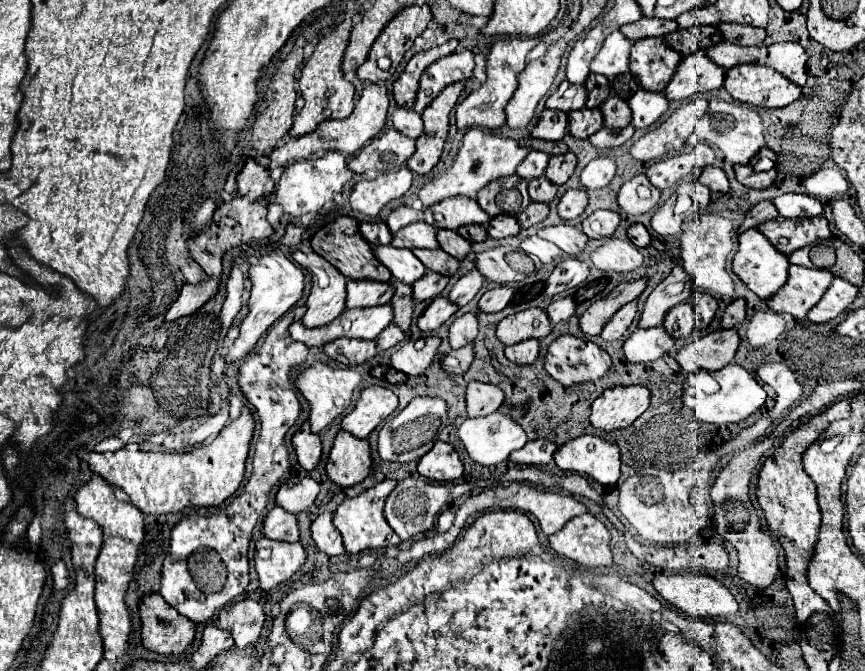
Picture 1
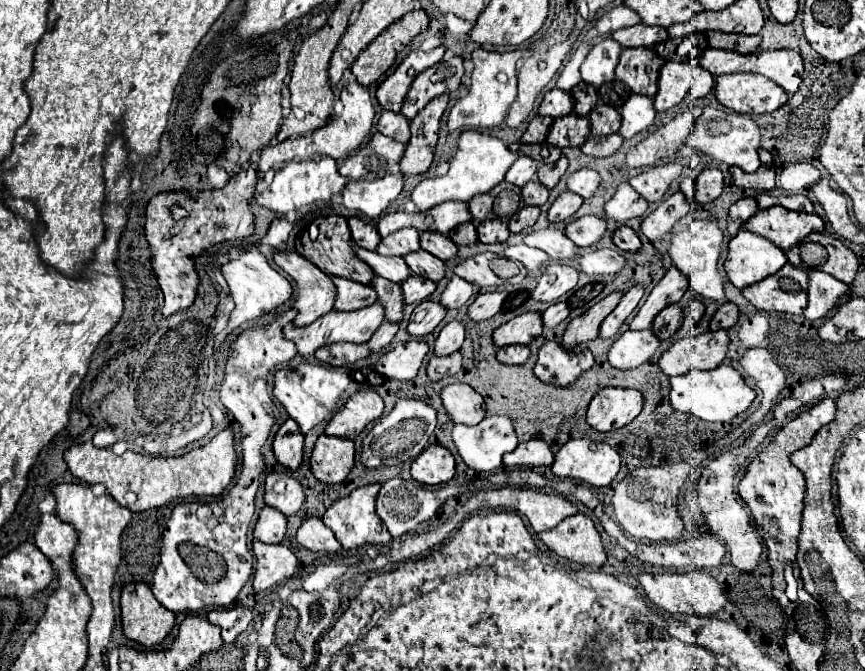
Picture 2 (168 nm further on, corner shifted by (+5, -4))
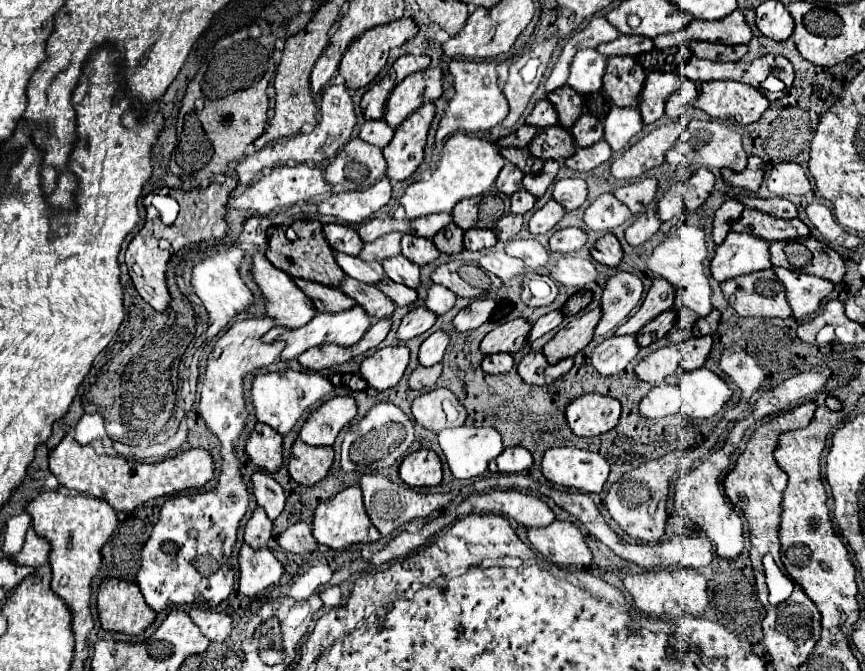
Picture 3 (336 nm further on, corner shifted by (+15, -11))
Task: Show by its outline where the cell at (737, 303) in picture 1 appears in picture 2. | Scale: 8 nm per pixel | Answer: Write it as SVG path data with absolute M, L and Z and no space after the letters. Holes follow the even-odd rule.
M732 302L722 304L710 320L710 330L728 330L738 322L738 306Z

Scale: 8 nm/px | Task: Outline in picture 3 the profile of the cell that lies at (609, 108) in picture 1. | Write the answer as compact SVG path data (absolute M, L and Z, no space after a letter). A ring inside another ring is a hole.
M590 113L582 115L570 129L578 147L590 147L604 137L604 125Z

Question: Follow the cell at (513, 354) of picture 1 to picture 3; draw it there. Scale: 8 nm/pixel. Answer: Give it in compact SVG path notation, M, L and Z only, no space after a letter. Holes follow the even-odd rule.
M492 353L492 355L486 355L482 361L482 369L490 375L508 373L512 367L514 367L514 359L510 353Z

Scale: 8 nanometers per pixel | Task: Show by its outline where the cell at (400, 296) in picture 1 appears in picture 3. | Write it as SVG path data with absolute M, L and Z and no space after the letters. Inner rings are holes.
M346 277L340 283L340 289L348 297L356 299L356 303L362 305L366 309L366 313L374 319L388 319L388 317L392 317L392 313L396 309L396 305L376 285L368 285L368 283Z

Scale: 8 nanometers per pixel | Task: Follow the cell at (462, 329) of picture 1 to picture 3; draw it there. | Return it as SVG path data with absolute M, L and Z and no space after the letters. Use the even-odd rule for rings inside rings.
M434 331L420 347L420 353L418 353L420 365L430 367L430 365L440 363L446 347L448 347L448 333L446 331Z

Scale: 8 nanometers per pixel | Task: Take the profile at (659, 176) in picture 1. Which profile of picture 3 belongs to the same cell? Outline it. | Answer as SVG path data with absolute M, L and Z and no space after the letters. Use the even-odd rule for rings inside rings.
M648 177L648 179L642 179L642 181L636 181L636 183L628 183L624 187L618 187L614 191L616 199L622 201L632 213L642 213L650 201L654 199L656 195L656 189L658 189L658 181L654 177Z

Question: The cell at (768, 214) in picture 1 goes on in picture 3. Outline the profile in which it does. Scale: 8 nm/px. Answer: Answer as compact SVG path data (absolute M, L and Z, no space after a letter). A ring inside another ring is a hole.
M728 199L722 203L722 207L714 215L714 243L720 245L724 237L730 233L730 227L734 221L740 219L744 211L744 205L738 199Z

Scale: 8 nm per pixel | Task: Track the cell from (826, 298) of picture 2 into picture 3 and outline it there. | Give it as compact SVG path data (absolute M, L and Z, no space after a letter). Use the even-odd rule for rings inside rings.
M774 267L774 273L780 277L780 281L786 287L786 299L792 307L792 317L796 321L816 313L820 307L820 301L828 297L834 289L830 281L822 277L806 275L804 271Z

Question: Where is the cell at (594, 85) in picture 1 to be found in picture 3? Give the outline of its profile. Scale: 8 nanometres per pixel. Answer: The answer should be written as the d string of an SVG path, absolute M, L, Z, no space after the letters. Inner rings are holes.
M562 87L548 95L548 101L558 111L558 123L562 127L572 127L576 119L582 115L582 97L572 87Z

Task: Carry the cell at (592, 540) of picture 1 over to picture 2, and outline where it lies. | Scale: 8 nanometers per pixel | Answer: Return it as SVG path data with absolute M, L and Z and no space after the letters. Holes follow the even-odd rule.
M580 512L568 516L556 528L540 532L538 536L550 550L572 562L594 566L602 566L606 562L606 552L594 522Z

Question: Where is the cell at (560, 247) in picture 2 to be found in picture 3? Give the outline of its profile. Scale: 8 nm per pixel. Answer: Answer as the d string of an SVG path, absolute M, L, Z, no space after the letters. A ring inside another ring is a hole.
M512 239L506 243L506 253L522 259L532 269L546 267L550 261L548 249L536 239Z

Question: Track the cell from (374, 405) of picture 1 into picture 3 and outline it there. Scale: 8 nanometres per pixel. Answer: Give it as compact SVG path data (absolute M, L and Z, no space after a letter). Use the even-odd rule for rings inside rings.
M332 397L308 417L300 431L300 439L308 445L334 445L336 435L350 425L356 413L358 405L354 397Z

